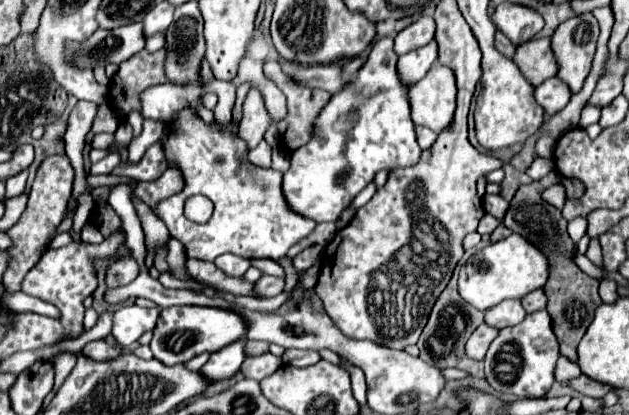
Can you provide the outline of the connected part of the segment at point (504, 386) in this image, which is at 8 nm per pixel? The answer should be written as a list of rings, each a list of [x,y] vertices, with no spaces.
[[[547,310],[531,312],[531,314],[527,314],[527,318],[521,324],[503,328],[499,332],[499,336],[493,340],[493,344],[489,346],[489,352],[485,356],[485,378],[487,378],[489,386],[501,394],[513,394],[517,398],[543,398],[549,392],[551,384],[555,382],[553,372],[555,372],[557,358],[559,358],[559,344],[553,334],[551,318],[549,318]]]

